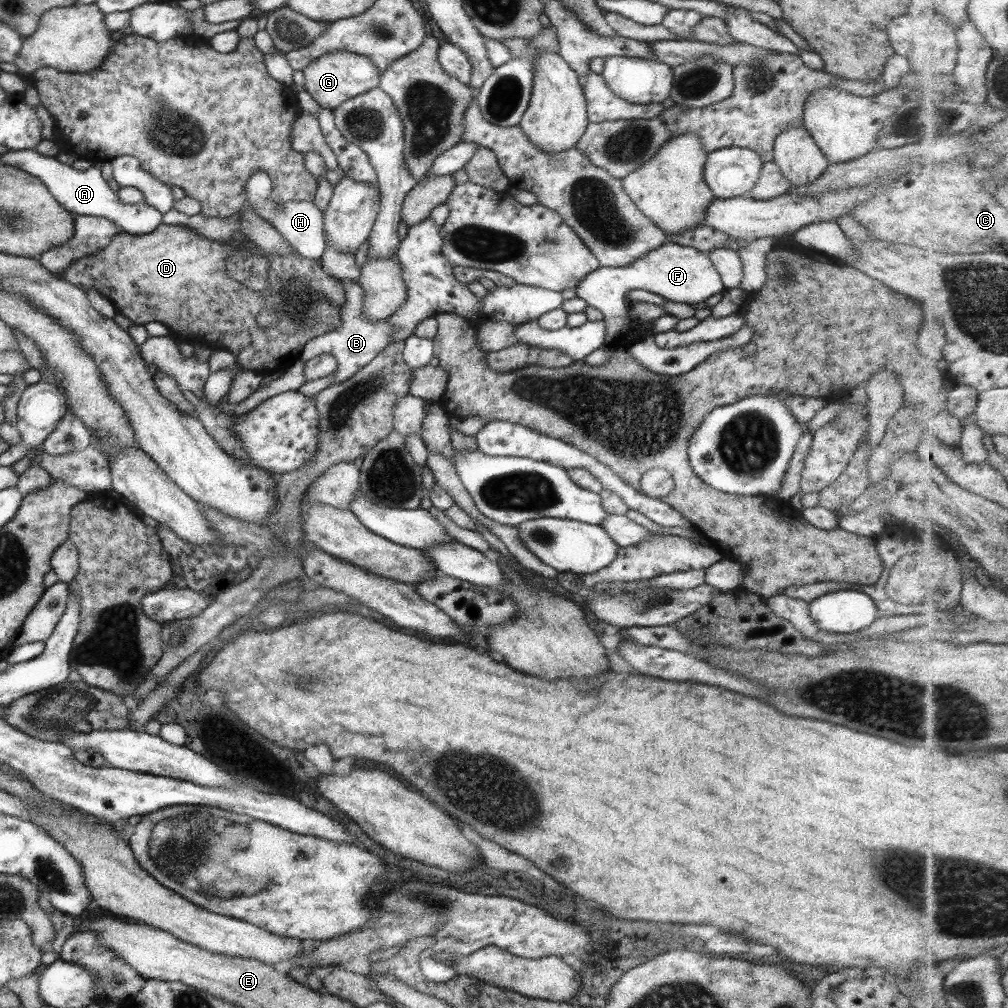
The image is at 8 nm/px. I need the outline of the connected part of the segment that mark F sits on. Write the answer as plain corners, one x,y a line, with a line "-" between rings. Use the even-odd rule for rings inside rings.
667,242
655,250
646,252
642,258
627,266
598,267
583,277
573,292
576,298
583,300
587,306
593,306
603,315
605,347
613,344
619,338
625,337
629,332
628,325
631,321
625,303
626,293
629,290
645,290
661,296
665,301
684,305
703,302
710,296
721,293
723,295
721,300
710,307
709,317
711,318
729,316
739,312
747,294
741,288
725,290
719,274
713,269
706,253

